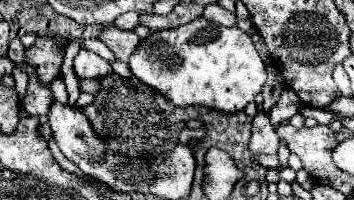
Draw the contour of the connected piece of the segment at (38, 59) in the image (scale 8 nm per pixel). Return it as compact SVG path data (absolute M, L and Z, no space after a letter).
M39 36L31 48L25 50L23 64L35 68L41 84L51 84L61 74L61 54L55 48L57 40L51 36Z

